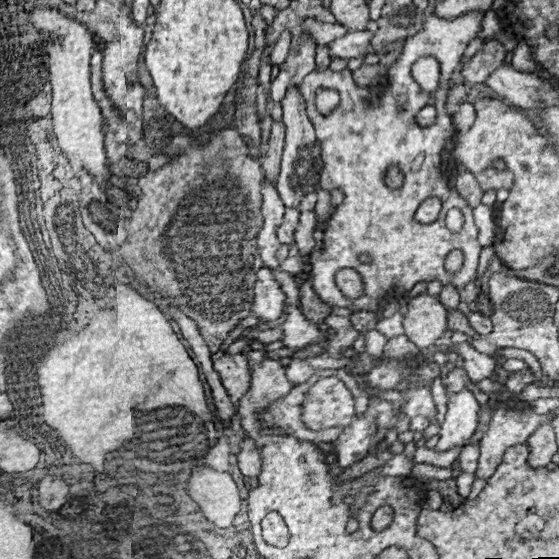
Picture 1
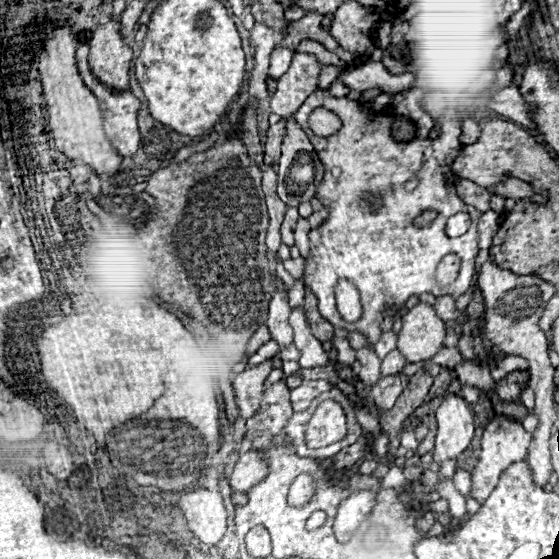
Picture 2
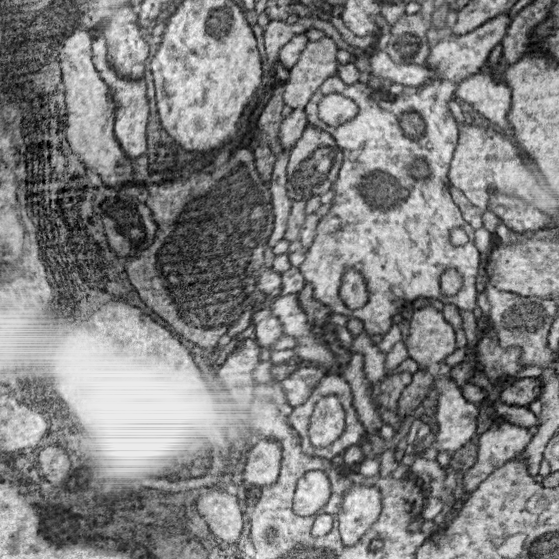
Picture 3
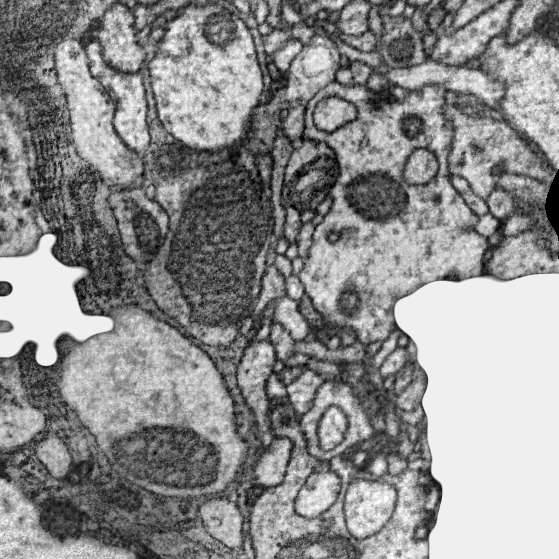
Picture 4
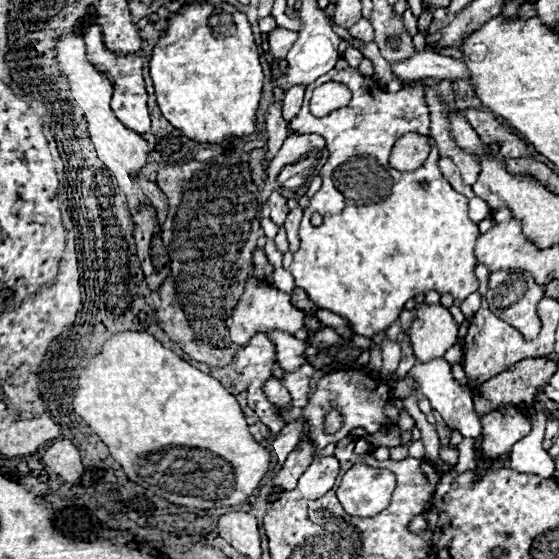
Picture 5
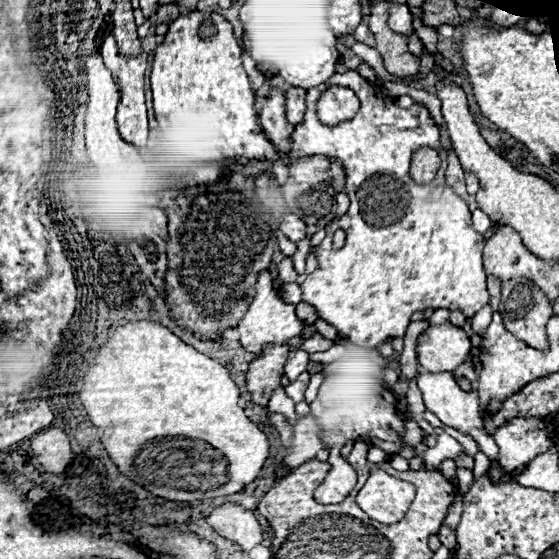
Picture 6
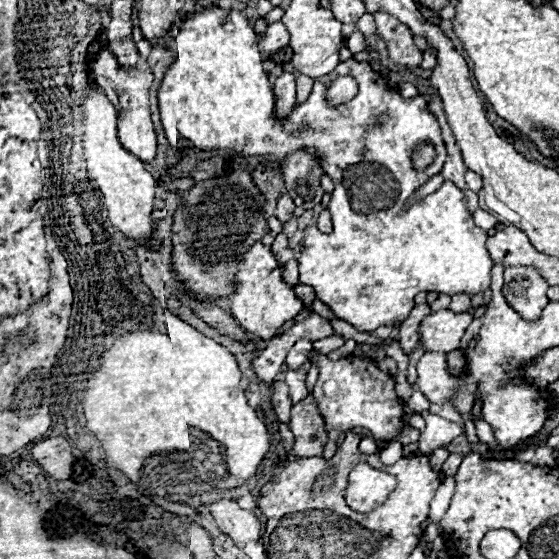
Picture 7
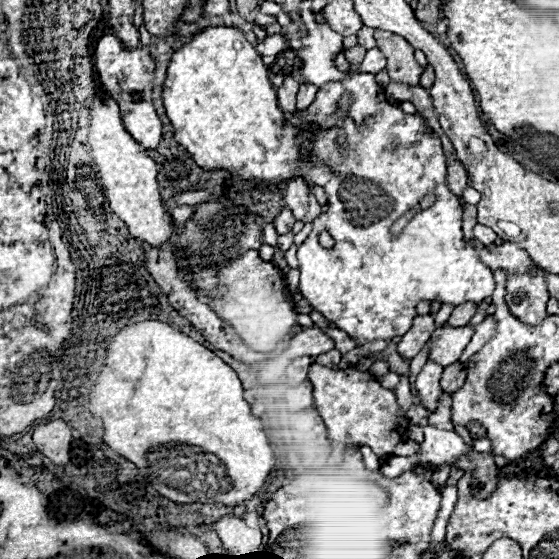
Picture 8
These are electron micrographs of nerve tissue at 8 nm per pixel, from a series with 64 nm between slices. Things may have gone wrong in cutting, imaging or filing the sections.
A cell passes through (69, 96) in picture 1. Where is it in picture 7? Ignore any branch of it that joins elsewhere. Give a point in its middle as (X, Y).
(129, 190)

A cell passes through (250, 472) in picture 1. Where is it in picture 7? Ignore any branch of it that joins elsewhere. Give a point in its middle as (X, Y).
(310, 435)

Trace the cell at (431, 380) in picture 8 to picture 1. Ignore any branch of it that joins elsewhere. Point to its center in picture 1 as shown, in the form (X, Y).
(464, 411)

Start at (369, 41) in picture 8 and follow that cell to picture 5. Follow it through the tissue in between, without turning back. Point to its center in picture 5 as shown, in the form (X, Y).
(364, 32)

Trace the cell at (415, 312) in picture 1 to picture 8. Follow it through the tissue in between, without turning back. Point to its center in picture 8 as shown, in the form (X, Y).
(447, 344)

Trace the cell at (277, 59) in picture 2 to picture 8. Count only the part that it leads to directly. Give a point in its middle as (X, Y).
(274, 45)

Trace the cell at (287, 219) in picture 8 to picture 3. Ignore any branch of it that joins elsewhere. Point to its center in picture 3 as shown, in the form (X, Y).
(298, 214)

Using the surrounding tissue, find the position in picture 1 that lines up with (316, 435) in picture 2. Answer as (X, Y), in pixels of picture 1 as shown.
(321, 415)

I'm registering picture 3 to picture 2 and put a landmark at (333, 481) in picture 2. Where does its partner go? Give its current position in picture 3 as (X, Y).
(337, 485)

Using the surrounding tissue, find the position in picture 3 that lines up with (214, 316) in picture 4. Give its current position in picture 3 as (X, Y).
(197, 316)

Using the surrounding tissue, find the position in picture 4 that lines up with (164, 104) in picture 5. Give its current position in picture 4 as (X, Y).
(165, 117)

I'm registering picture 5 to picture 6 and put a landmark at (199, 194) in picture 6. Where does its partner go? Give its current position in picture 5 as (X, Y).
(200, 175)

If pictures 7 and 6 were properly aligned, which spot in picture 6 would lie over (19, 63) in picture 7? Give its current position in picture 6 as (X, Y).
(40, 46)

